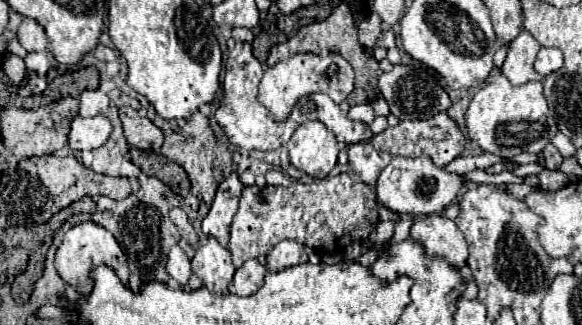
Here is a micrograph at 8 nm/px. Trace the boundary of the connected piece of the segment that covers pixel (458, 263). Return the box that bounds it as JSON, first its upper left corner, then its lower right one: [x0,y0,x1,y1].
[410,214,468,268]

